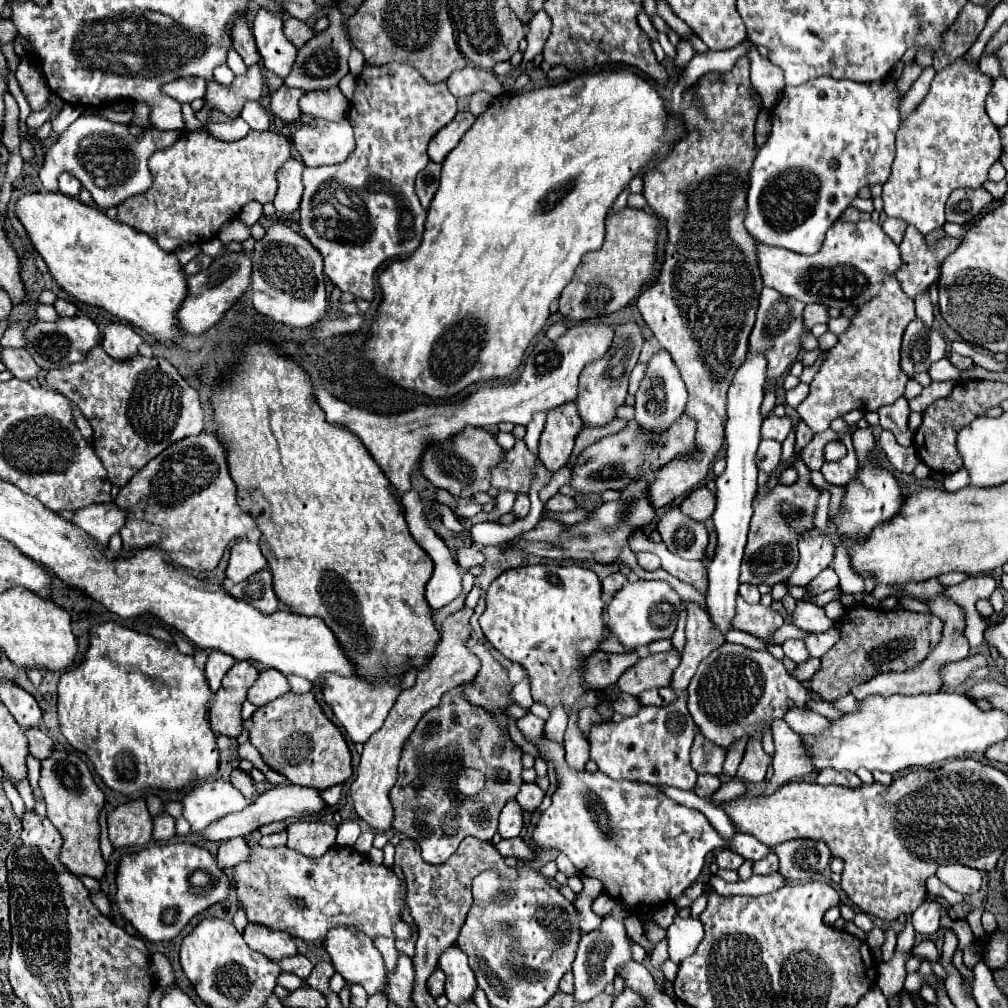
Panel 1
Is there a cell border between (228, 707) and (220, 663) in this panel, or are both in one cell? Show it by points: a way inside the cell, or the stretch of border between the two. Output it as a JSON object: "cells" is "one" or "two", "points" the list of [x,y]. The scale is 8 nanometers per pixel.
{"cells":"two","points":[[212,695],[218,692],[224,677],[237,661]]}

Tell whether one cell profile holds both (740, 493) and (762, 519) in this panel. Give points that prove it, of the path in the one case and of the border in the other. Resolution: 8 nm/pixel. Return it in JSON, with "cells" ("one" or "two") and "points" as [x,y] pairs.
{"cells":"two","points":[[741,583],[739,580],[741,564],[747,545],[749,524],[753,515],[753,502],[757,494]]}

